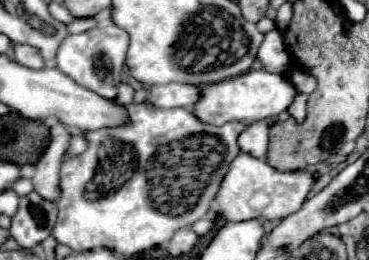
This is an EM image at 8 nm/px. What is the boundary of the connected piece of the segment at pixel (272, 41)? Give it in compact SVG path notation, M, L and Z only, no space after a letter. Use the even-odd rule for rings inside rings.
M278 32L266 34L266 40L260 46L258 58L268 72L284 72L288 68L290 56L288 56L288 50L284 48L284 40L278 36Z

